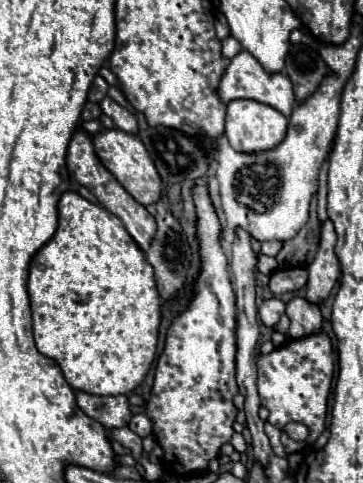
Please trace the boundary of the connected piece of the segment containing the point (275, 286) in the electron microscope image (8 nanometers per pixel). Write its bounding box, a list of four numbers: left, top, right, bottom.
[269,267,307,295]

